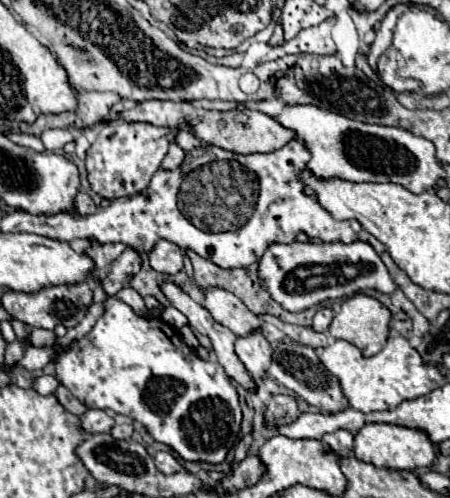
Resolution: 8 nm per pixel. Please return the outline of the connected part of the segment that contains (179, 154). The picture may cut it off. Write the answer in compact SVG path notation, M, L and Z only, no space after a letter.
M172 143L168 147L168 153L166 153L164 161L162 161L162 169L176 169L178 165L182 165L184 157L186 157L186 153L176 143Z

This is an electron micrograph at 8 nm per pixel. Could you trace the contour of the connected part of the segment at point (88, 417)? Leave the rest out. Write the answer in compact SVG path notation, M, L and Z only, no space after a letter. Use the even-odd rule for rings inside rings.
M90 409L80 417L80 423L88 433L94 435L94 433L108 433L114 425L114 419L108 417L102 409ZM108 423L110 423L110 427L108 427Z

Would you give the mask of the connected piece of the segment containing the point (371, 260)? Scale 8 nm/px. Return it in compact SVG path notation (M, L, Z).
M364 241L346 243L274 243L266 249L260 261L260 277L266 281L266 289L274 301L288 311L304 311L312 305L328 299L346 299L362 289L376 289L380 293L394 293L396 283L392 281L386 265L378 253Z

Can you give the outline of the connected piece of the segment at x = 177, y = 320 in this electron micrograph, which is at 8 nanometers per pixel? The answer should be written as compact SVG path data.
M168 307L168 309L162 313L162 319L164 319L168 325L176 327L176 329L180 329L182 325L186 325L186 317L184 317L178 309L174 309L174 307Z

